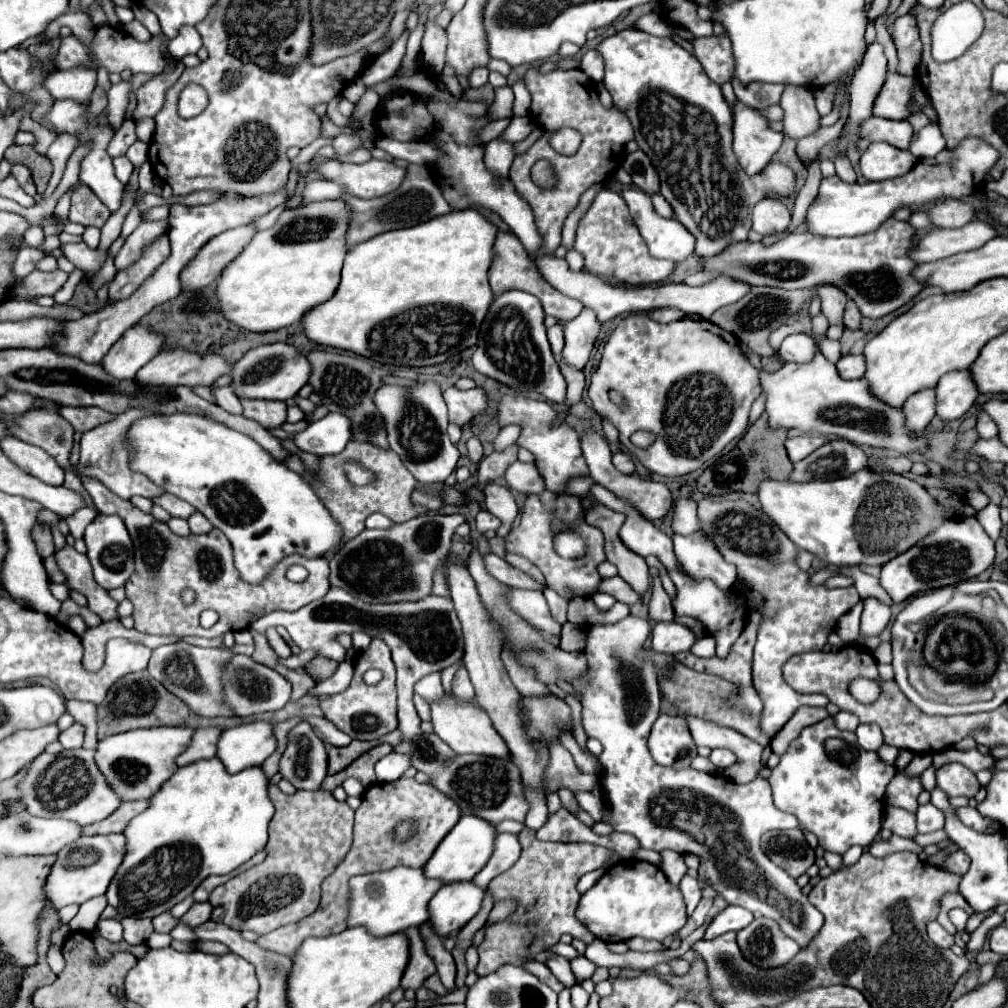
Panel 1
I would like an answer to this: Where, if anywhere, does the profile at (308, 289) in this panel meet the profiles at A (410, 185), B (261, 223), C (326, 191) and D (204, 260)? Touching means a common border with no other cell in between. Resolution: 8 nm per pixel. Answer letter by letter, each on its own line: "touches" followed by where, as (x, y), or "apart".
A: touches (347, 222)
B: touches (274, 223)
C: touches (323, 200)
D: touches (235, 257)

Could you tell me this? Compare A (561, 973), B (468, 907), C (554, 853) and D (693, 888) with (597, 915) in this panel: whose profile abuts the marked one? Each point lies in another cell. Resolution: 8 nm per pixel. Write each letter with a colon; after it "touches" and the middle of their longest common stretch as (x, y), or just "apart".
A: apart
B: apart
C: touches (579, 921)
D: touches (684, 899)

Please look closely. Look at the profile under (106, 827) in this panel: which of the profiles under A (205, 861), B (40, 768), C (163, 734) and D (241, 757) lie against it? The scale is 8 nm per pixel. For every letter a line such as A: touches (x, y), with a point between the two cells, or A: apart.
A: touches (136, 815)
B: touches (102, 819)
C: touches (134, 800)
D: apart

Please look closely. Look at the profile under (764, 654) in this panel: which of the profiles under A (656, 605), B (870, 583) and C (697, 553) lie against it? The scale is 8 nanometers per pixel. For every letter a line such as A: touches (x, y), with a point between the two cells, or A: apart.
A: apart
B: touches (857, 592)
C: touches (720, 552)

